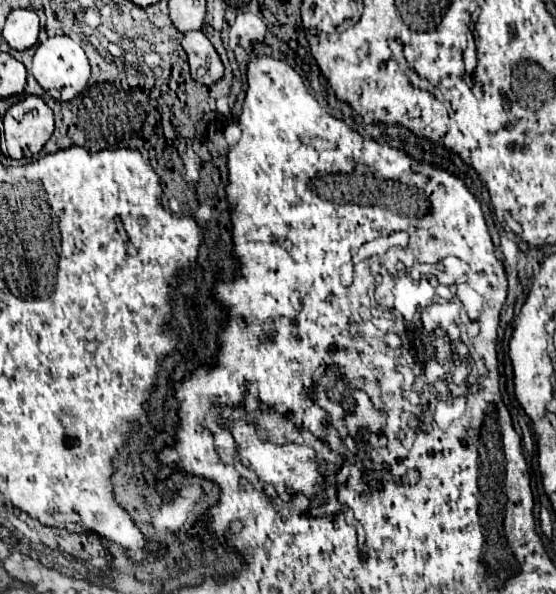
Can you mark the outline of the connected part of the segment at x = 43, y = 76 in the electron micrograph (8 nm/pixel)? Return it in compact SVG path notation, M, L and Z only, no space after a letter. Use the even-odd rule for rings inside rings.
M56 35L56 37L48 37L44 43L38 45L30 73L36 77L40 87L46 93L50 93L50 97L54 97L56 101L70 101L88 85L90 63L80 43L76 43L66 35Z

